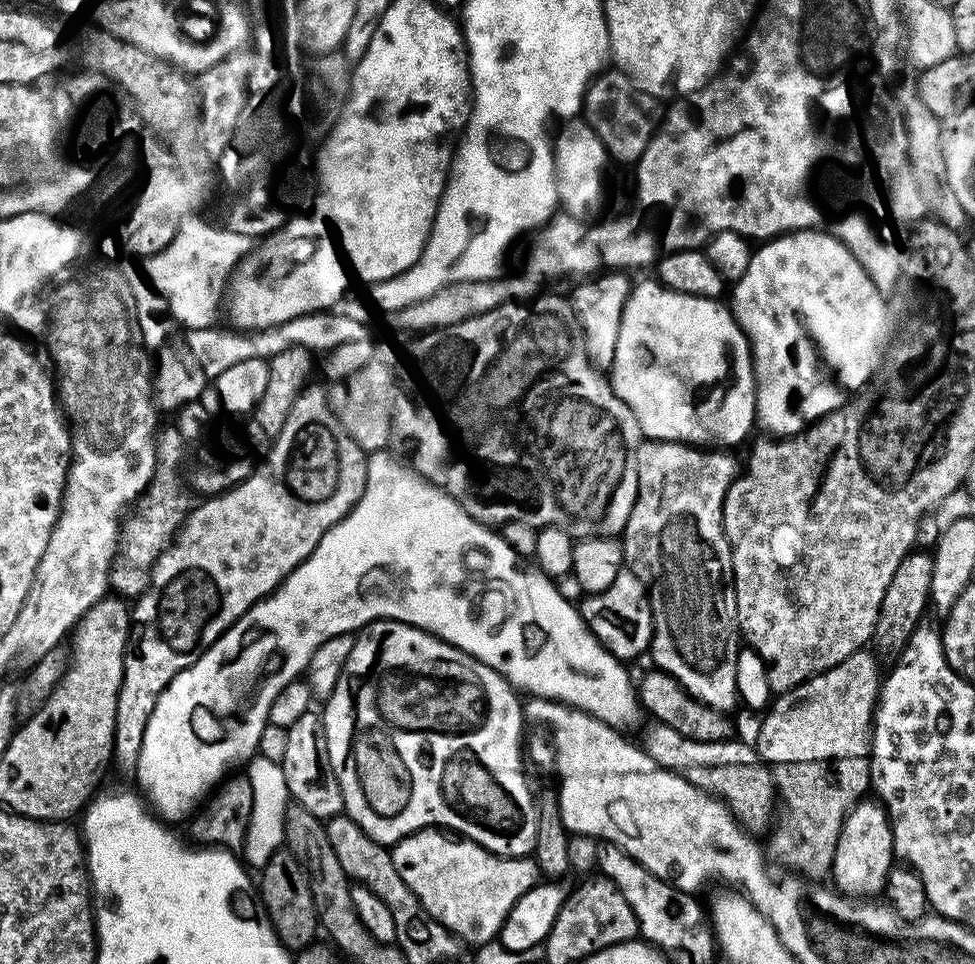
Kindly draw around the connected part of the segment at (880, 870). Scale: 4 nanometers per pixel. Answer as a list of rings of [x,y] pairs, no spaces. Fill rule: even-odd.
[[[861,802],[848,813],[834,854],[830,880],[848,897],[872,898],[883,893],[888,872],[894,867],[892,823],[888,821],[888,813],[879,803],[871,803]]]

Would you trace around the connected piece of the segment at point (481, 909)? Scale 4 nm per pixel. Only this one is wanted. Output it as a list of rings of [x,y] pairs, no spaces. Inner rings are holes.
[[[440,830],[414,832],[411,836],[396,841],[391,845],[390,851],[394,870],[398,870],[402,882],[406,882],[406,886],[410,886],[412,893],[419,898],[420,907],[465,945],[481,946],[493,943],[499,937],[500,927],[504,925],[504,920],[518,902],[518,898],[535,888],[542,876],[535,859],[495,856],[473,840],[453,838]]]

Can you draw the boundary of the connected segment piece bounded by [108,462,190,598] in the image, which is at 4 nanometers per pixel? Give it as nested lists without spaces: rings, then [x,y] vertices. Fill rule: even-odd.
[[[157,463],[156,472],[143,496],[131,505],[130,511],[120,521],[120,535],[116,537],[116,552],[108,566],[108,587],[124,598],[135,598],[144,591],[148,573],[174,533],[184,523],[190,503],[184,497],[182,480],[168,464]],[[180,484],[181,488],[180,489]],[[129,596],[129,597],[128,597]]]

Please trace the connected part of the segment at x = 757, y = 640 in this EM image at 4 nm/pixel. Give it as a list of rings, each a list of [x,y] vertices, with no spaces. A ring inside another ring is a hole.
[[[850,398],[845,399],[841,407],[835,408],[832,412],[827,412],[825,416],[821,416],[819,420],[808,425],[803,432],[796,433],[795,436],[785,436],[783,438],[764,438],[768,440],[760,440],[752,449],[748,452],[748,461],[743,461],[742,471],[737,475],[736,479],[732,481],[732,484],[728,487],[724,494],[724,536],[728,540],[728,550],[730,553],[730,580],[736,583],[736,596],[734,592],[734,619],[739,632],[742,637],[743,643],[749,648],[753,648],[756,651],[764,665],[766,666],[766,678],[768,679],[769,689],[773,693],[779,694],[781,692],[788,692],[792,688],[796,688],[802,682],[809,680],[811,676],[817,676],[819,672],[826,671],[827,668],[833,668],[842,663],[846,658],[850,658],[855,652],[861,651],[871,641],[872,631],[874,626],[878,622],[878,610],[882,606],[882,594],[886,594],[886,586],[890,586],[890,578],[894,578],[894,570],[898,570],[898,566],[902,562],[902,558],[913,549],[915,540],[917,539],[917,531],[920,526],[921,520],[908,520],[908,508],[904,508],[904,492],[898,494],[892,494],[892,496],[886,496],[886,494],[880,494],[880,490],[876,490],[868,480],[864,480],[864,474],[862,472],[830,472],[832,468],[832,462],[834,458],[838,456],[840,448],[836,446],[834,450],[830,450],[828,454],[824,454],[824,424],[832,424],[832,420],[840,420],[840,416],[845,416],[845,409],[850,408]],[[864,494],[872,500],[876,500],[874,504],[864,504]]]

